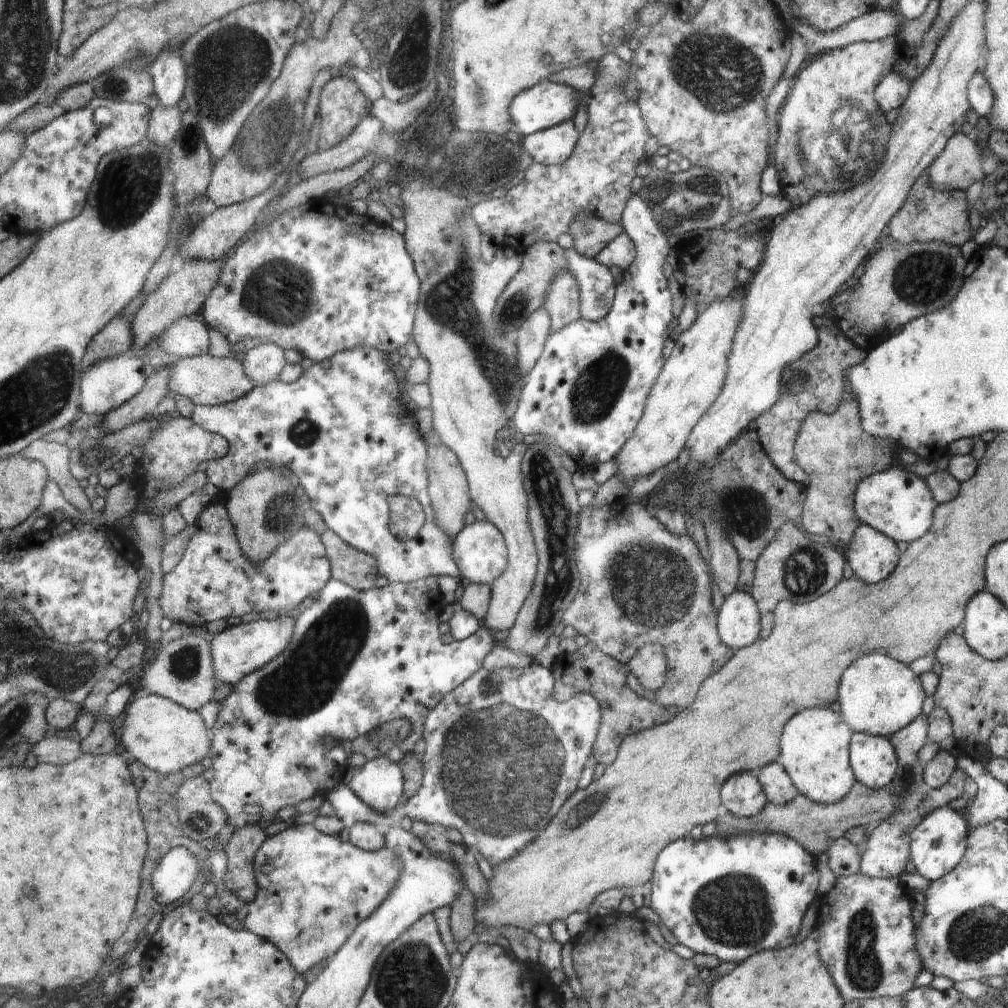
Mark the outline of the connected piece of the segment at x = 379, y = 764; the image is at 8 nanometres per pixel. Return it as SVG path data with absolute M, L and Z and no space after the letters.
M381 756L356 769L348 786L373 809L389 813L398 808L405 774L397 762Z

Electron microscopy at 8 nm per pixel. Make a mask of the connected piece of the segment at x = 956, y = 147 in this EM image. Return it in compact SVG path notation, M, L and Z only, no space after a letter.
M960 130L928 170L929 181L939 191L966 191L972 182L984 178L980 170L980 150Z

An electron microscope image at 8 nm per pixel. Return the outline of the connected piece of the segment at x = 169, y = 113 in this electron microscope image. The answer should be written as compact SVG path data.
M159 102L153 110L153 119L149 128L149 137L160 145L166 145L175 140L185 120L185 112L179 105L168 106Z

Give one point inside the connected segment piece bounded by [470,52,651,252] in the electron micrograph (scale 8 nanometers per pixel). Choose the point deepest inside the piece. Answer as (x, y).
(597, 177)

